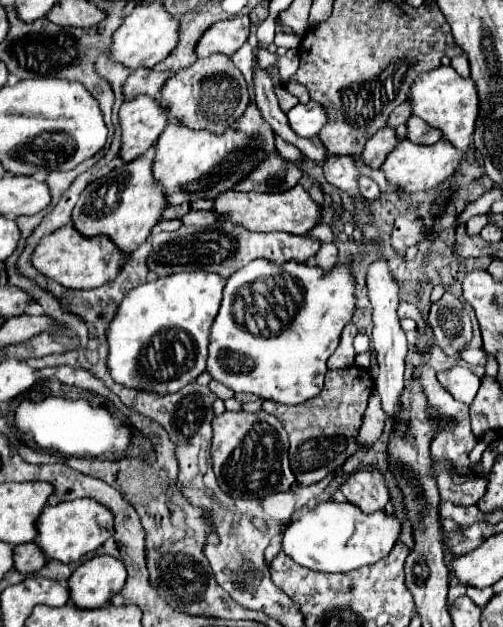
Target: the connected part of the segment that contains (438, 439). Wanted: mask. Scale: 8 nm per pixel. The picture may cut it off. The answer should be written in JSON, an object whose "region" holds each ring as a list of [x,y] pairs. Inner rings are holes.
{"region":[[[421,363],[413,369],[417,379],[421,379],[421,387],[425,387],[425,395],[429,401],[429,411],[433,413],[433,419],[437,421],[437,435],[433,437],[431,445],[431,457],[433,459],[449,459],[455,467],[471,467],[471,461],[467,459],[467,453],[477,445],[477,439],[473,435],[469,425],[469,405],[457,401],[435,377],[435,369],[429,363]]]}

